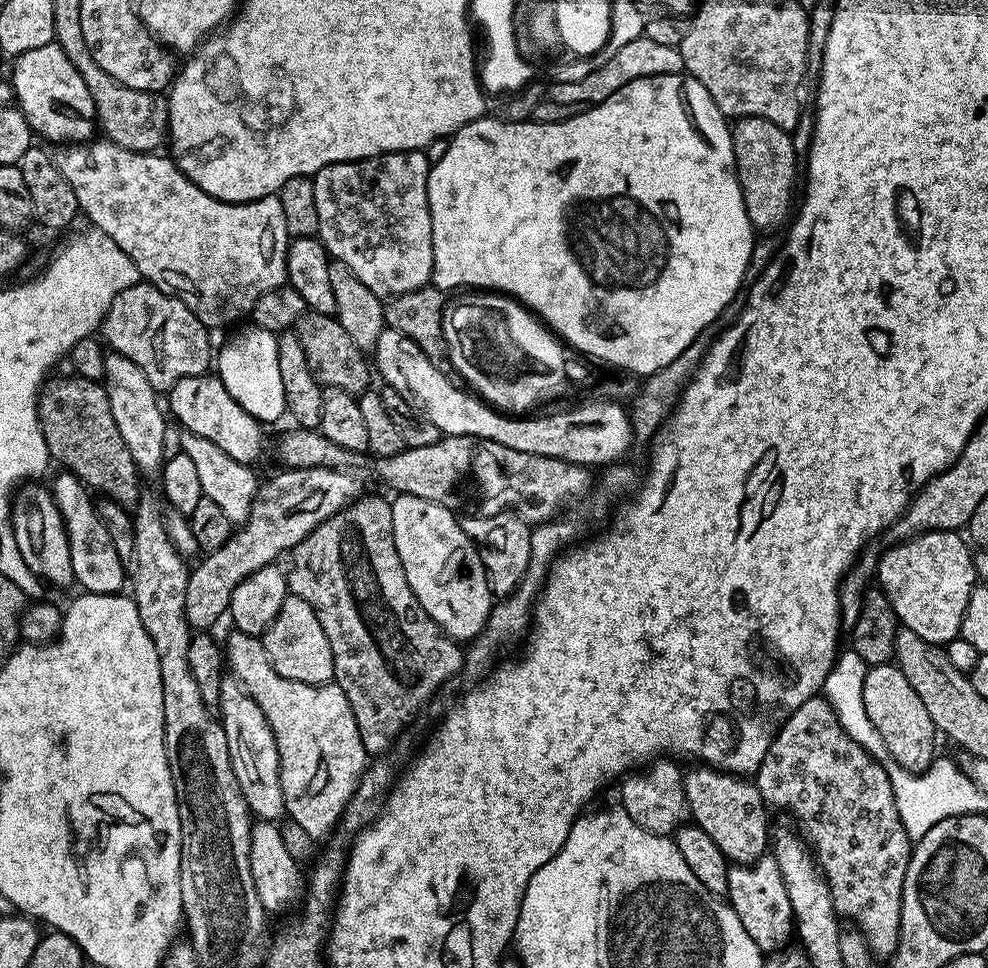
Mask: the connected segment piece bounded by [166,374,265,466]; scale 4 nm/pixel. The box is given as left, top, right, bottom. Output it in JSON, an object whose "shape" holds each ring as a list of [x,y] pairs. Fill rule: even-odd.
{"shape":[[[218,375],[182,378],[170,389],[167,396],[167,407],[170,412],[172,407],[173,414],[180,419],[179,427],[183,431],[198,434],[206,438],[206,442],[214,442],[218,450],[226,450],[230,458],[249,466],[255,465],[255,460],[263,454],[265,429],[230,396],[230,391],[226,390]]]}

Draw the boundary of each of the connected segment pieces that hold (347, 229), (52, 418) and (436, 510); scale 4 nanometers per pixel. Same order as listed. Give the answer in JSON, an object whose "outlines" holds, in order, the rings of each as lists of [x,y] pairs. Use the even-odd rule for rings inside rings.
{"outlines":[[[[387,152],[365,160],[351,160],[331,164],[311,177],[314,186],[314,206],[318,206],[318,239],[329,257],[346,262],[358,282],[370,286],[374,295],[381,298],[401,296],[410,290],[425,287],[432,279],[434,246],[432,245],[432,219],[428,205],[429,153]]],[[[57,375],[54,380],[49,379],[45,383],[44,387],[40,390],[40,401],[36,403],[38,406],[38,414],[40,415],[40,425],[44,431],[44,437],[48,443],[48,454],[53,461],[56,460],[61,465],[61,469],[67,470],[72,475],[77,476],[80,481],[83,482],[85,489],[91,490],[93,493],[101,492],[101,497],[118,502],[124,508],[129,510],[135,509],[136,505],[140,503],[142,499],[142,493],[140,493],[140,483],[142,483],[142,477],[140,471],[136,468],[134,458],[130,458],[130,450],[126,450],[126,442],[122,442],[122,433],[118,430],[118,422],[114,422],[114,413],[110,410],[110,398],[106,394],[103,383],[94,380],[83,380],[81,376],[73,375],[69,378]]],[[[397,495],[391,501],[392,517],[394,518],[394,546],[398,550],[398,558],[402,558],[402,570],[406,570],[406,582],[410,582],[410,590],[414,590],[414,598],[430,614],[430,618],[446,633],[451,640],[457,642],[471,642],[484,631],[484,623],[487,622],[489,614],[492,612],[494,597],[492,591],[488,589],[488,579],[484,573],[484,567],[480,561],[480,549],[473,544],[470,537],[464,533],[457,513],[453,509],[442,506],[438,502],[426,502],[426,498],[414,498],[413,496]]]]}

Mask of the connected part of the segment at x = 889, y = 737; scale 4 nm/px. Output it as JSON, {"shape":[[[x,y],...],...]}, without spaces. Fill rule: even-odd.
{"shape":[[[892,662],[871,665],[858,692],[862,709],[886,742],[890,759],[914,773],[924,772],[930,767],[938,756],[938,733],[922,698],[918,698],[914,686],[906,682],[906,674],[902,674],[902,670]]]}

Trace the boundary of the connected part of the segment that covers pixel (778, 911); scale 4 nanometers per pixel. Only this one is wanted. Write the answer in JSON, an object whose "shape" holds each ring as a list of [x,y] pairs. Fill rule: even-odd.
{"shape":[[[765,854],[753,864],[732,864],[728,870],[726,900],[732,905],[734,914],[738,914],[738,922],[742,922],[746,934],[754,938],[761,952],[779,952],[793,939],[790,897],[786,895],[786,882],[782,882],[782,870],[778,870],[778,862],[772,855]]]}

